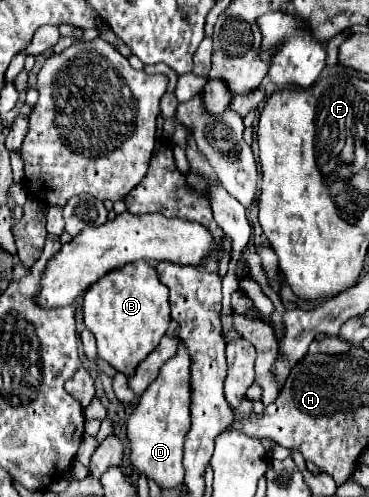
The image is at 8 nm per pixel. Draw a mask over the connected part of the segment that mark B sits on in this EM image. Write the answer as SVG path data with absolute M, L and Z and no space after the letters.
M145 261L109 271L83 297L85 327L97 339L99 357L123 375L135 373L135 367L159 345L171 321L169 313L169 289L159 281L155 267Z

